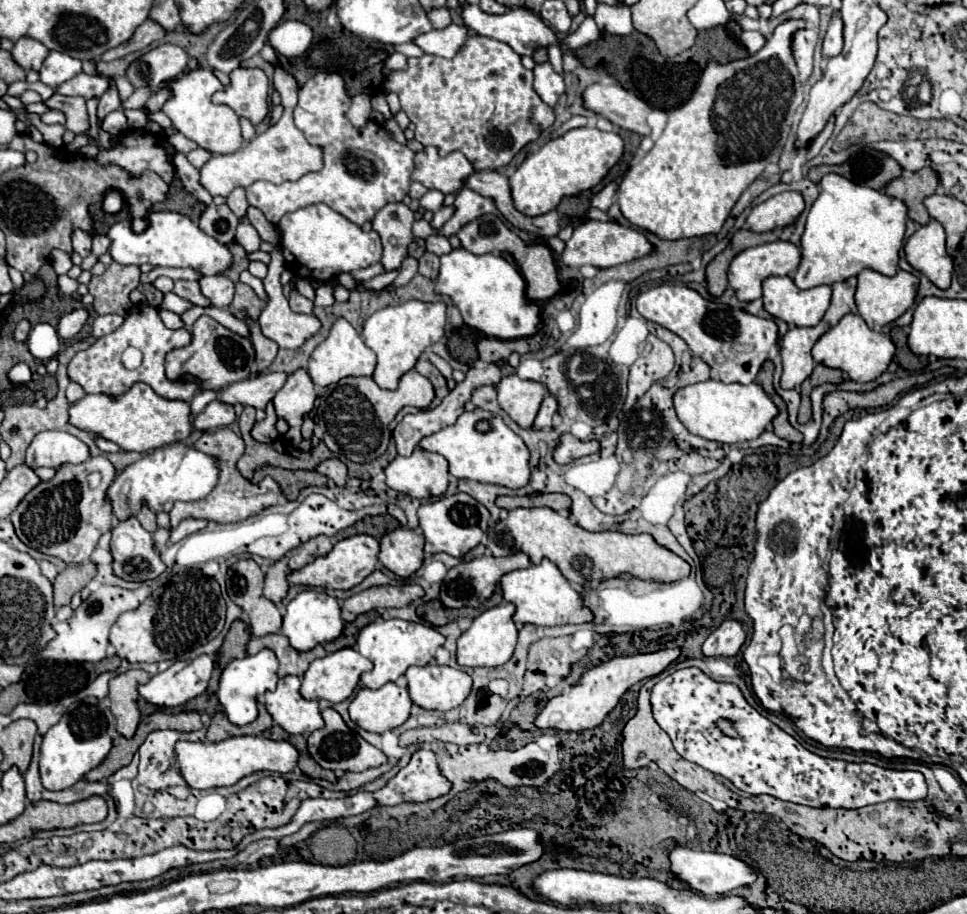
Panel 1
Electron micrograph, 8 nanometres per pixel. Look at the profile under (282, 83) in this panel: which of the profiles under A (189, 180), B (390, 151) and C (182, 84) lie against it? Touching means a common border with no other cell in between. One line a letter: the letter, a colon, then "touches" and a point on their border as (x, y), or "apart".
A: touches (203, 186)
B: touches (307, 140)
C: touches (229, 153)

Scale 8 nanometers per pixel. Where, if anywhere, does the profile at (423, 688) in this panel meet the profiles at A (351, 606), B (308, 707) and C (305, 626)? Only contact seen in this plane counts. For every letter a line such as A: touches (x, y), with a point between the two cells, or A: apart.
A: apart
B: apart
C: apart

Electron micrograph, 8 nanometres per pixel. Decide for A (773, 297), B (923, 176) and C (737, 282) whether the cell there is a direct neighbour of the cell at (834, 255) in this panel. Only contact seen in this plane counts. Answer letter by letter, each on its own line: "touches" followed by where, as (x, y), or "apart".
A: touches (809, 288)
B: touches (899, 200)
C: touches (800, 259)

